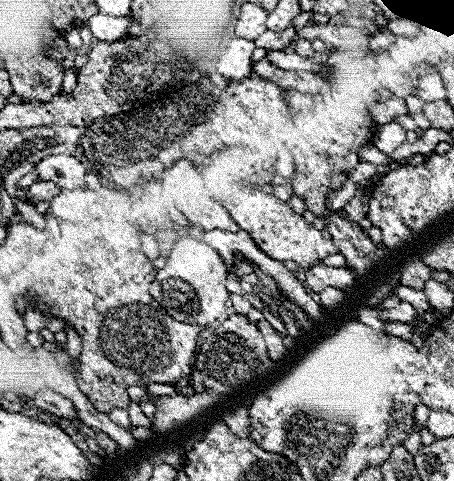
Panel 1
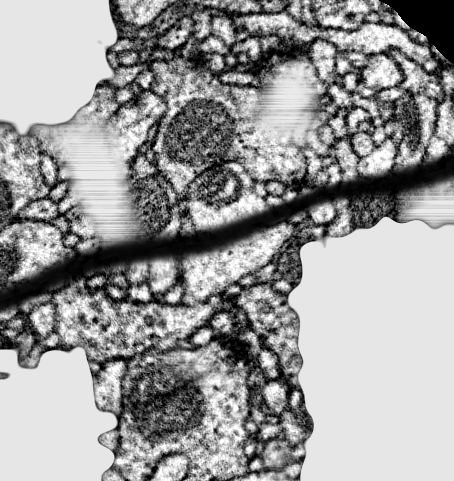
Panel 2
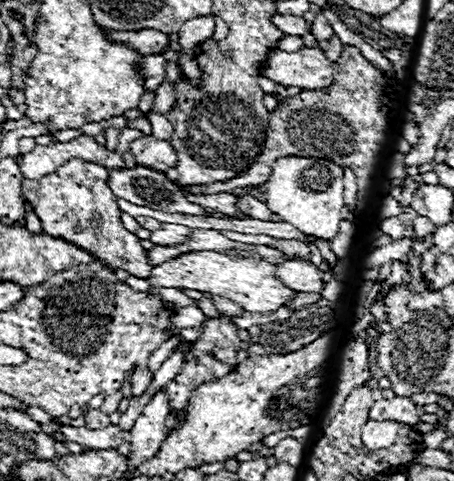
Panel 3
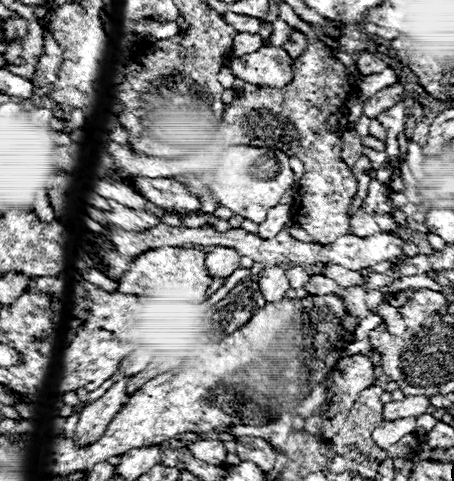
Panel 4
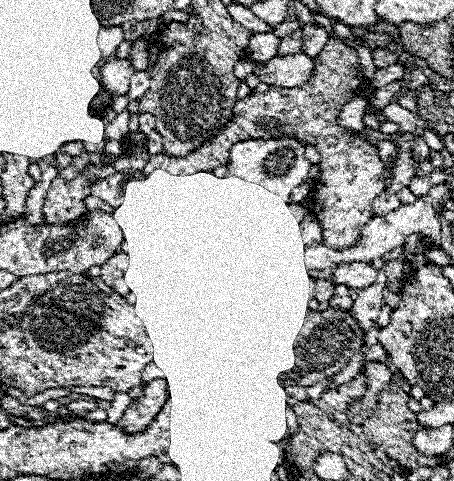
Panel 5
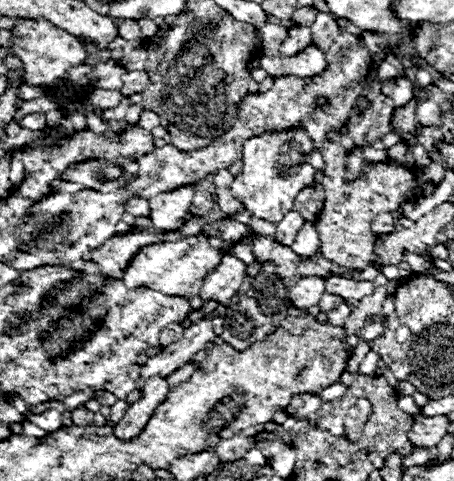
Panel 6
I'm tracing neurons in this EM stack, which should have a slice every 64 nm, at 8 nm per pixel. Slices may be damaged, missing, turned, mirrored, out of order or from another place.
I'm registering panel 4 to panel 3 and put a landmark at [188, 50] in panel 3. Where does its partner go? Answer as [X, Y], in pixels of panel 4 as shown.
[148, 45]

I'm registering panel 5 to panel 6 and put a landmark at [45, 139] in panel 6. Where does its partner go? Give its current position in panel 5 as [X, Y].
[70, 156]

